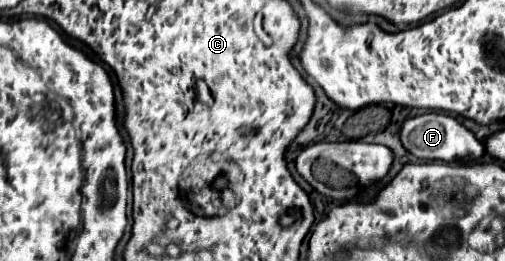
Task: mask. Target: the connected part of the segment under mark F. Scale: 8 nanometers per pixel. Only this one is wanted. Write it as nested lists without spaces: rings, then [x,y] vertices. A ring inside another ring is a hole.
[[[424,113],[420,117],[408,119],[402,125],[400,141],[412,155],[416,155],[418,159],[426,159],[426,161],[450,163],[450,161],[458,159],[458,161],[468,163],[468,161],[480,159],[486,153],[484,145],[474,137],[472,131],[468,131],[462,123],[458,123],[454,117],[444,115],[444,113]]]

